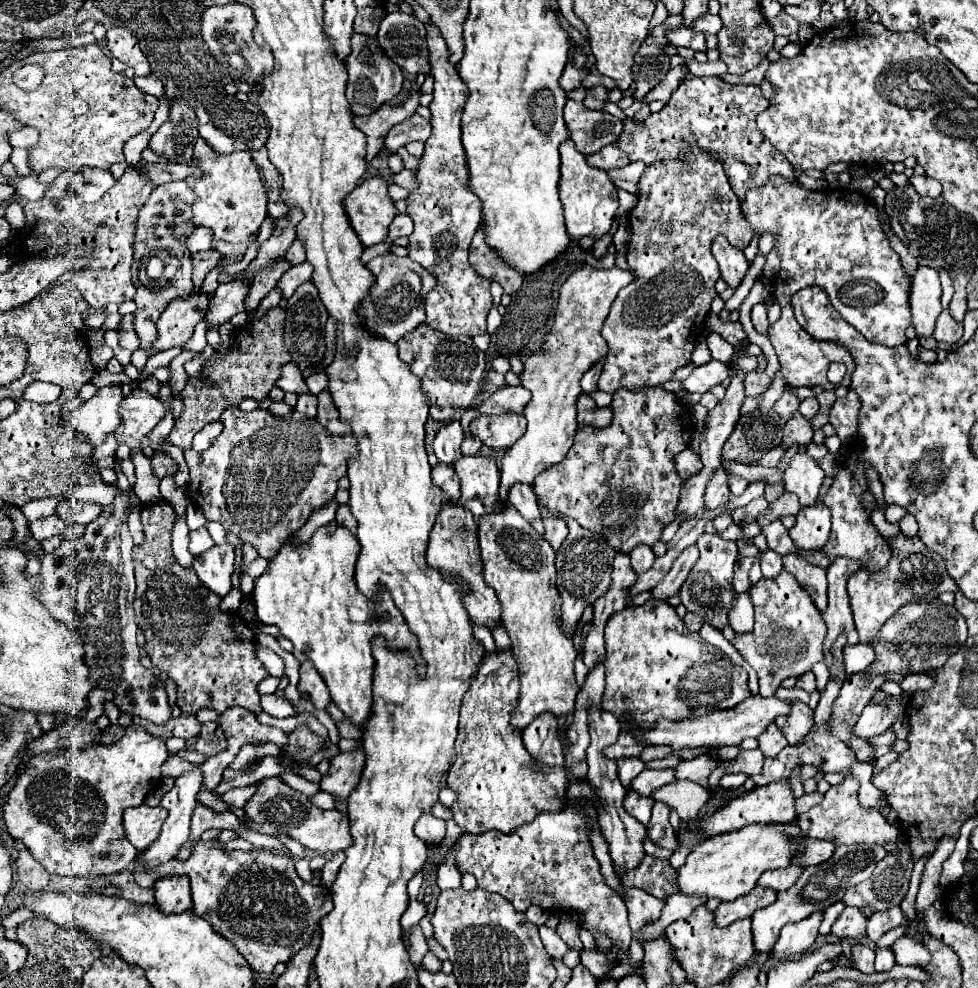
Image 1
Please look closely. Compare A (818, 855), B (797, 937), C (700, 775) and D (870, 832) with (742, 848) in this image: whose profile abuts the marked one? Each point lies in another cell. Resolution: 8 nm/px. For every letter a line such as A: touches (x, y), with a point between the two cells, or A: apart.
A: touches (801, 846)
B: apart
C: apart
D: touches (801, 829)

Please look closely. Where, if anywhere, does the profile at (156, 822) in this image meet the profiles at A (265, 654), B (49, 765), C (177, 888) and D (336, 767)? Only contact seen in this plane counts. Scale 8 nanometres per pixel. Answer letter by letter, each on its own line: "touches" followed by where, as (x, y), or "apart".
A: apart
B: touches (124, 828)
C: apart
D: apart

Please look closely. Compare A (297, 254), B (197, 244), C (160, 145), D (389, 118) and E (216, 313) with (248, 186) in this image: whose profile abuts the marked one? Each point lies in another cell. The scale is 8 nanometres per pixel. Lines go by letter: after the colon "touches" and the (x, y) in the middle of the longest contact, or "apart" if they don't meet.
A: apart
B: touches (209, 230)
C: touches (193, 150)
D: apart
E: apart

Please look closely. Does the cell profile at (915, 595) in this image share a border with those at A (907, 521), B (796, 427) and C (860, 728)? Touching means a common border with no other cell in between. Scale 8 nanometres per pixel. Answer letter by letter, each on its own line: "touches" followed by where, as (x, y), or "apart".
A: touches (907, 534)
B: apart
C: apart

